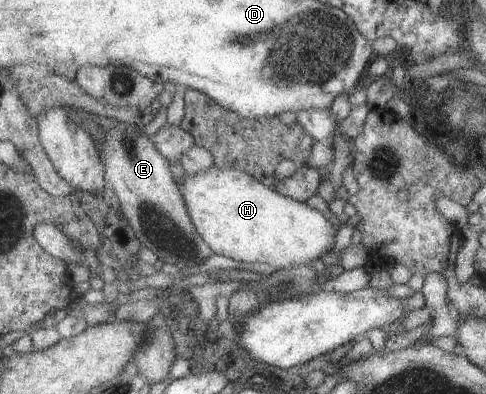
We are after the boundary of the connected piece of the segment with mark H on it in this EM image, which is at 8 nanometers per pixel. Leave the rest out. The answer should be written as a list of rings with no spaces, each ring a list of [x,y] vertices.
[[[216,164],[209,170],[199,171],[195,174],[187,174],[185,172],[185,178],[180,184],[181,194],[184,196],[187,210],[190,212],[191,218],[194,220],[195,226],[198,228],[199,234],[207,241],[207,244],[211,245],[213,252],[221,254],[226,257],[232,258],[235,261],[239,261],[244,265],[255,267],[259,269],[283,269],[293,266],[308,266],[307,262],[319,259],[322,254],[329,252],[334,243],[334,234],[336,230],[331,223],[328,223],[325,217],[321,215],[317,210],[307,207],[307,204],[291,197],[286,197],[280,192],[277,192],[274,188],[267,187],[263,182],[257,180],[251,173],[245,172],[238,168],[219,168]]]

